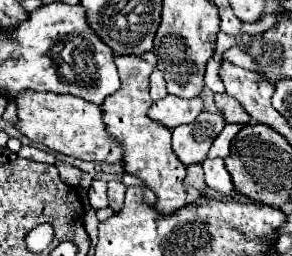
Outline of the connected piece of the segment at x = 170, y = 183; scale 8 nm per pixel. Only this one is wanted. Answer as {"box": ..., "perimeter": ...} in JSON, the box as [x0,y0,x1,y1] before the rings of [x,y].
{"box":[101,55,185,215],"perimeter":[[[117,55],[115,65],[119,69],[121,89],[109,95],[101,105],[105,129],[111,133],[113,141],[117,141],[123,147],[125,173],[139,177],[145,183],[145,187],[155,191],[155,211],[161,215],[173,215],[185,205],[185,165],[177,159],[175,151],[171,149],[171,131],[147,117],[147,109],[153,103],[149,97],[149,75],[155,67],[137,55]]]}

